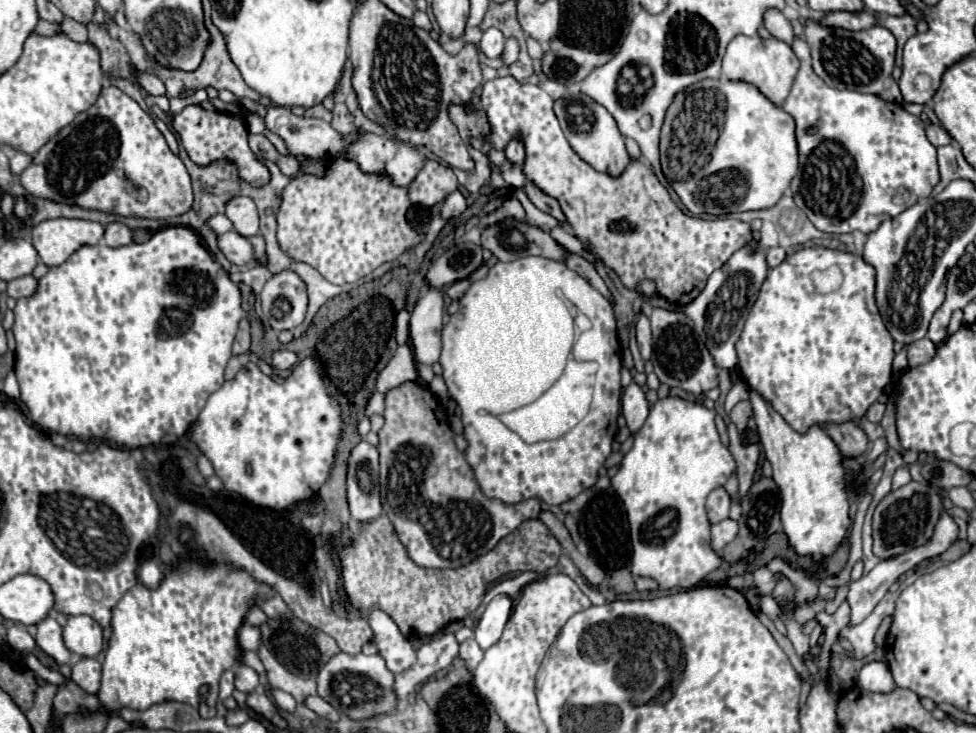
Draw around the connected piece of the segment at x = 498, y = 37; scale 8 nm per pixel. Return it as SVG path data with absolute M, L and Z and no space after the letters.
M489 28L489 30L483 32L479 50L481 50L487 58L499 58L501 52L503 52L503 44L505 44L503 34L501 34L497 28Z

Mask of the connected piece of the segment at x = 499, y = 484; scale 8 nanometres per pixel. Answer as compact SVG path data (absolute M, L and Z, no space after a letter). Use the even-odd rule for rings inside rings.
M526 256L510 262L498 261L489 268L489 274L483 280L473 282L459 300L459 310L443 328L443 350L439 362L443 366L443 380L449 394L461 408L463 434L467 440L465 460L473 468L475 480L487 498L497 498L505 504L519 504L523 500L537 498L549 506L559 506L573 500L579 496L579 492L591 488L599 480L599 470L605 466L605 460L611 454L613 438L617 434L617 416L621 410L621 344L611 304L579 274L559 262L540 256ZM563 297L571 300L582 312L579 314L587 316L593 324L589 332L581 334L577 344L577 313L569 312L563 304Z

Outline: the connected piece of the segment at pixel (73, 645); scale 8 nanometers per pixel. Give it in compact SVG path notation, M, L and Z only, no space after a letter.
M71 616L63 628L63 642L69 652L81 658L95 658L103 648L101 626L87 616Z

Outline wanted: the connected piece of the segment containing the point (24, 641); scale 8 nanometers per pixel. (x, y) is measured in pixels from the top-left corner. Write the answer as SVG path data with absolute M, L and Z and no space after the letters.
M13 624L9 626L7 630L7 642L11 648L19 650L19 652L31 652L35 648L35 640L33 636L19 624Z

